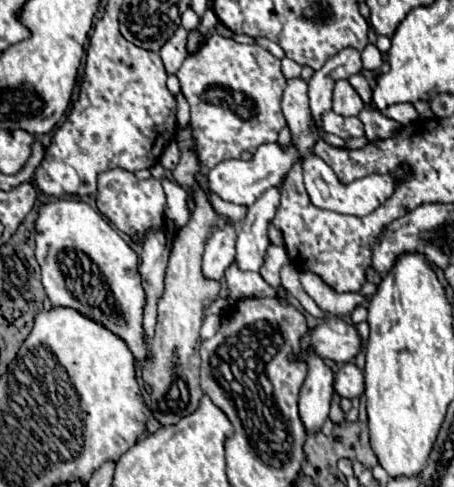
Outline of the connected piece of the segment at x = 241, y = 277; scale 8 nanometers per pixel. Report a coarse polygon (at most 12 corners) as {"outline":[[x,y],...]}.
{"outline":[[237,262],[225,270],[233,300],[275,296],[259,272],[243,272]]}

